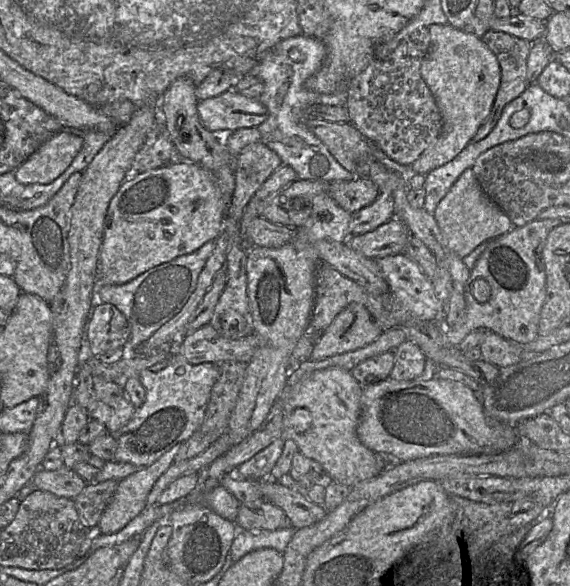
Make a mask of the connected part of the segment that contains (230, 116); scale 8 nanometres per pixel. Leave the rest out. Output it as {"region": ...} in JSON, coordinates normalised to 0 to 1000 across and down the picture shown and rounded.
{"region":[[[402,154],[347,176],[354,213],[368,225],[447,218],[470,200],[468,184],[454,172]]]}

